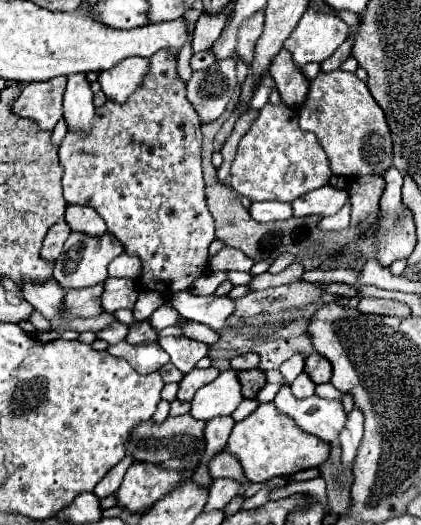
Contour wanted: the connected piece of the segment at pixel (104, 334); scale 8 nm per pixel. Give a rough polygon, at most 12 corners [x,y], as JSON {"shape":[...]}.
{"shape":[[115,320],[111,326],[95,332],[97,340],[117,344],[125,340],[125,324]]}

